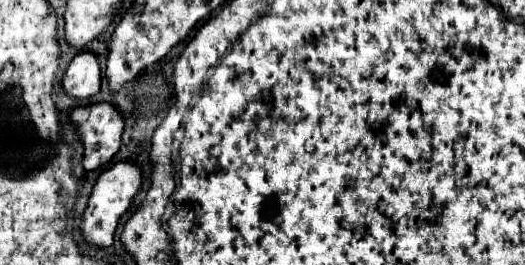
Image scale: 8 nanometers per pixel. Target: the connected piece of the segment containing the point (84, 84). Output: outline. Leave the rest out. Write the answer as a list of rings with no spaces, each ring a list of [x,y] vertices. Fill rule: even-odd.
[[[79,52],[71,60],[67,72],[63,74],[61,86],[65,94],[71,98],[85,100],[85,98],[95,96],[101,88],[101,72],[99,72],[99,62],[95,54]]]

